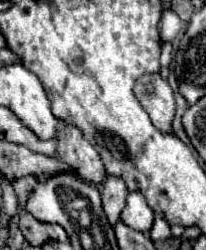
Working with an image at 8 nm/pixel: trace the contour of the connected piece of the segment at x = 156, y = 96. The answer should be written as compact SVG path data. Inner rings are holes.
M145 74L135 82L133 88L137 100L149 114L153 126L163 134L173 134L171 122L177 110L175 96L167 80L163 80L159 74Z

